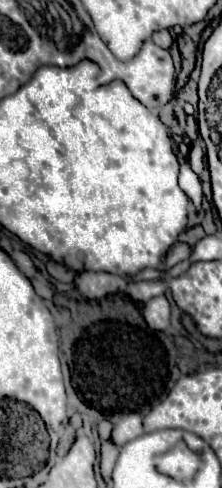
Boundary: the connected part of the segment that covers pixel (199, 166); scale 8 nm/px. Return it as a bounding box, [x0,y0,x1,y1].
[187,139,206,175]

